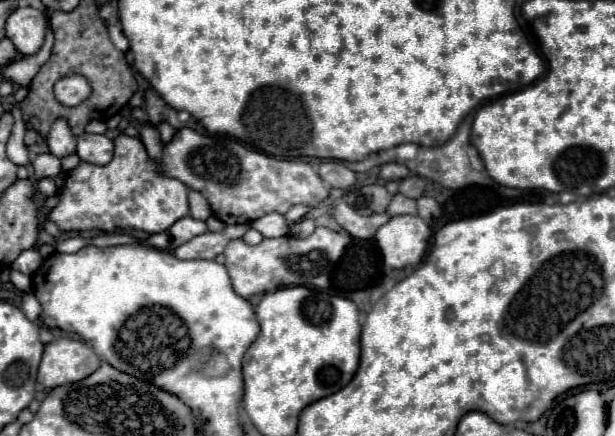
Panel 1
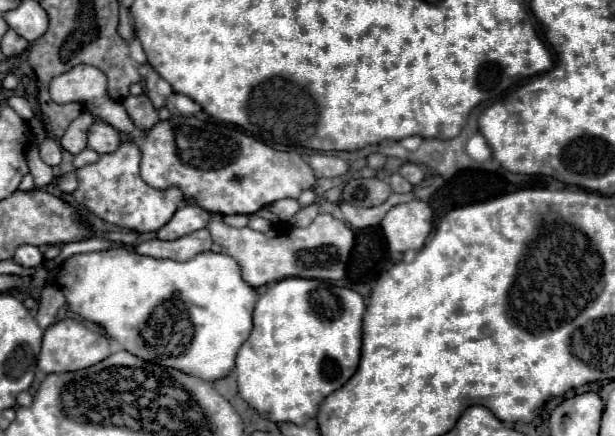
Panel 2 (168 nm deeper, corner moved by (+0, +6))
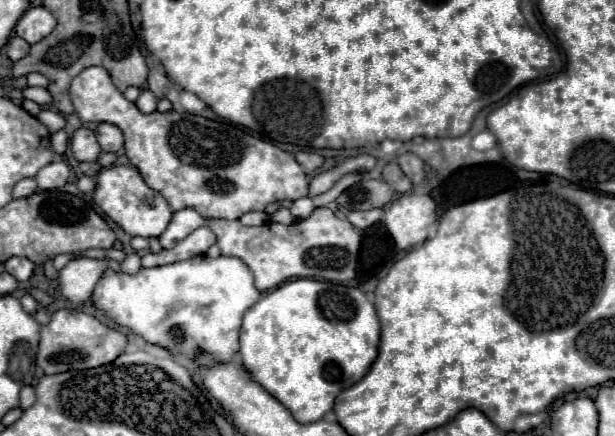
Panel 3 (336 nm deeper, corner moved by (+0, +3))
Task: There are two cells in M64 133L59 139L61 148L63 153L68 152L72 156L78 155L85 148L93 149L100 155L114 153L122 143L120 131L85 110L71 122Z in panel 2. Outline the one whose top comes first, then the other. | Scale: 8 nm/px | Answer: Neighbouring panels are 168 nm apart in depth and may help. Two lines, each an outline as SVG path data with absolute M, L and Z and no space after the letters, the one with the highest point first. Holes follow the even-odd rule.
M82 110L80 116L71 122L64 132L65 134L59 139L63 153L68 152L75 156L88 148L88 131L94 121L96 121L96 117L93 113Z
M103 120L94 121L88 131L88 148L97 154L114 153L119 148L121 141L120 131L115 130Z

